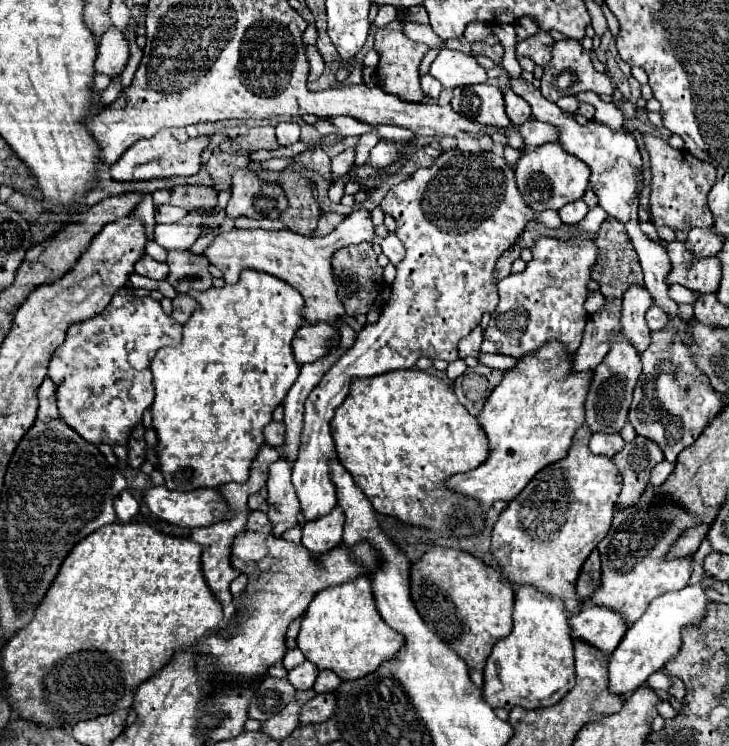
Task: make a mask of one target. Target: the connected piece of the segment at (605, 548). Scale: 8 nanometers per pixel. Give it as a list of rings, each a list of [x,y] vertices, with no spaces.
[[[648,484],[634,506],[614,512],[610,532],[598,544],[602,558],[602,586],[594,594],[592,602],[614,608],[628,624],[634,624],[644,614],[652,598],[684,588],[690,580],[694,558],[686,556],[668,560],[668,552],[674,542],[696,524],[700,524],[700,520],[694,514],[690,514],[684,506],[674,504],[670,496],[660,494],[656,486]]]

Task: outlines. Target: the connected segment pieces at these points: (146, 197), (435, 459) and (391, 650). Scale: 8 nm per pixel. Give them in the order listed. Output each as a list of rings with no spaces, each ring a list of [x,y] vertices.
[[[146,192],[146,194],[142,194],[142,200],[140,200],[140,204],[134,208],[134,214],[136,216],[142,216],[142,222],[144,222],[144,226],[146,226],[146,236],[152,240],[152,230],[154,230],[154,224],[156,224],[156,220],[154,220],[154,204],[152,204],[152,196]]]
[[[418,368],[392,370],[374,378],[356,378],[350,384],[350,394],[336,408],[330,426],[340,464],[352,474],[376,512],[412,526],[432,528],[442,532],[442,536],[470,536],[482,530],[486,516],[480,512],[478,504],[472,498],[462,498],[462,510],[456,510],[460,496],[442,488],[442,480],[480,466],[488,456],[488,442],[482,426],[458,402],[448,382]]]
[[[360,576],[352,582],[320,590],[302,618],[296,640],[306,660],[310,660],[318,670],[336,672],[344,682],[372,674],[378,666],[392,660],[400,646],[404,646],[402,634],[386,626],[376,608],[370,576]]]

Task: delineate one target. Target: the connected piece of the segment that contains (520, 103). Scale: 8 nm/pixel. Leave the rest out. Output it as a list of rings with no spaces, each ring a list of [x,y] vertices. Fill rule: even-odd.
[[[510,88],[502,90],[504,102],[506,102],[506,114],[512,120],[514,126],[520,126],[530,118],[530,106],[526,106],[526,100],[518,94],[514,94]]]

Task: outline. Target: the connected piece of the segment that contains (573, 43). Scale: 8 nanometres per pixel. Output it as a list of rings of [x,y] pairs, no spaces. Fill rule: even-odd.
[[[564,38],[564,40],[554,42],[552,60],[544,66],[544,76],[542,76],[540,90],[542,90],[542,96],[550,102],[556,102],[560,96],[570,96],[570,94],[578,94],[578,92],[586,92],[586,90],[592,90],[598,96],[602,96],[602,94],[610,96],[614,92],[612,82],[608,80],[608,76],[594,70],[590,50],[586,50],[574,38]]]

